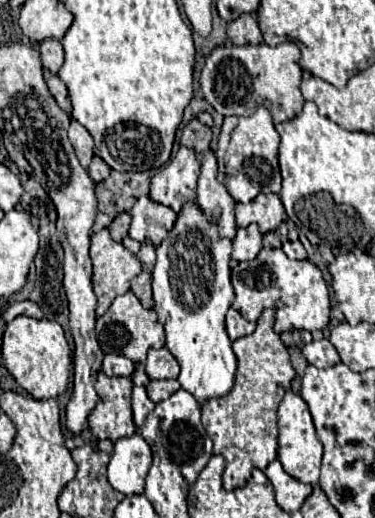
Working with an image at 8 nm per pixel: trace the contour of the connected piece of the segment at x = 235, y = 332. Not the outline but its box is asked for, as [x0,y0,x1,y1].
[227,309,255,341]

